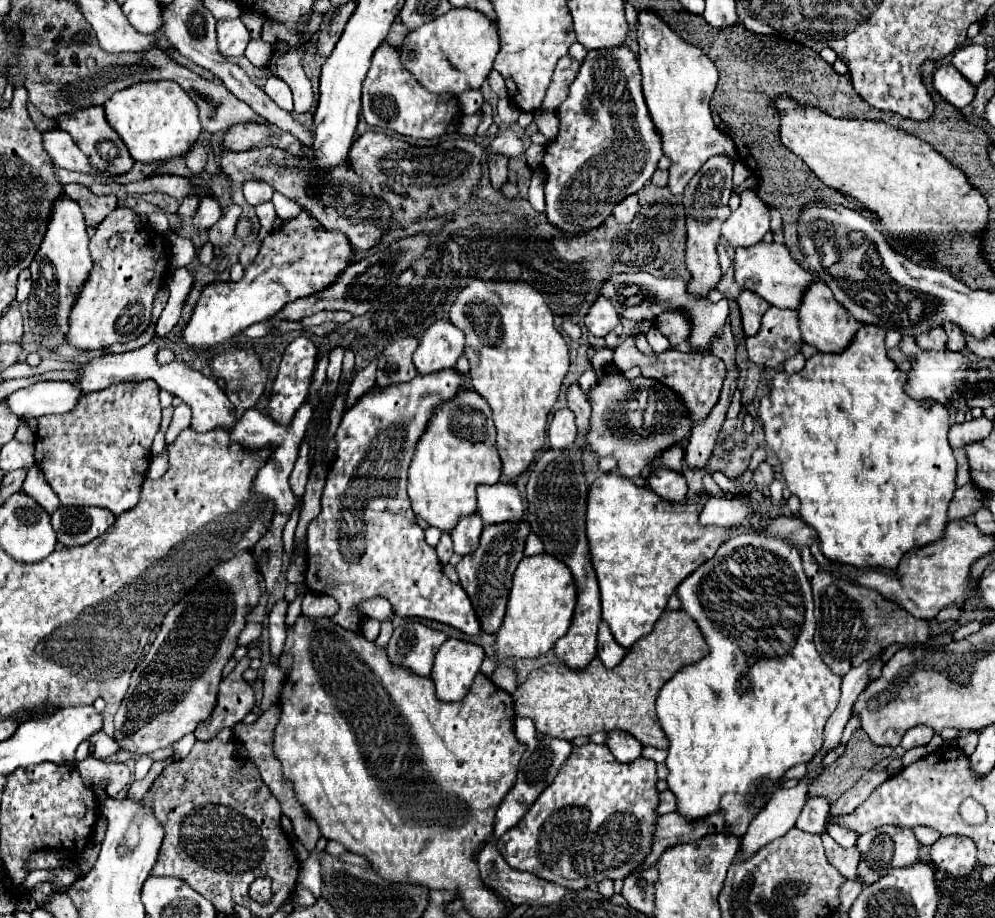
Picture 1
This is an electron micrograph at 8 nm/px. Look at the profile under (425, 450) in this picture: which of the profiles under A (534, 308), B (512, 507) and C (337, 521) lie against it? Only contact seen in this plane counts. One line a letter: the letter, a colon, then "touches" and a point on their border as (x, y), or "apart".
A: touches (495, 429)
B: touches (476, 492)
C: touches (417, 444)

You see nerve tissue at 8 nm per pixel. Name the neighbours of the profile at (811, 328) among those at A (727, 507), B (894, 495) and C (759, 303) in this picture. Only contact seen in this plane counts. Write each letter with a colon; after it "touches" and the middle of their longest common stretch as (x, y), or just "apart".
A: apart
B: touches (847, 346)
C: apart

